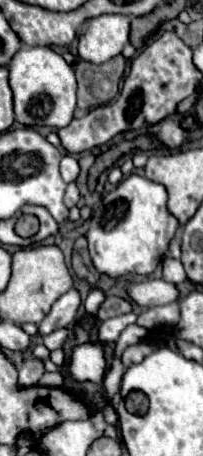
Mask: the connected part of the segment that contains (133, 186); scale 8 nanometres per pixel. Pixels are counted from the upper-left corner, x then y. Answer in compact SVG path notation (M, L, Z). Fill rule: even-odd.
M131 174L103 198L99 208L93 210L87 232L93 266L109 278L127 274L147 276L157 268L157 262L167 252L177 228L177 218L167 210L165 186L151 182L145 176Z

